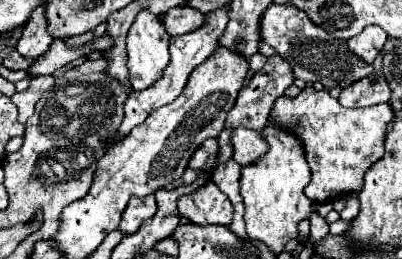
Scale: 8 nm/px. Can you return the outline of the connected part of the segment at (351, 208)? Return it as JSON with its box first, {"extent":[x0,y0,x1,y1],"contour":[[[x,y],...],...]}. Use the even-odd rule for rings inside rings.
{"extent":[340,195,359,222],"contour":[[[351,195],[345,208],[340,212],[340,219],[350,222],[359,213],[359,200],[357,195]]]}

